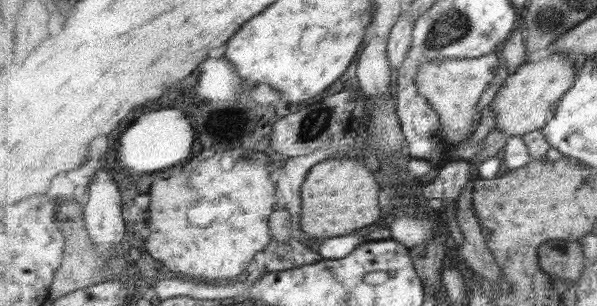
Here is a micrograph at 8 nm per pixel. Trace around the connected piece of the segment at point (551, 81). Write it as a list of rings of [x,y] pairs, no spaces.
[[[556,52],[537,62],[526,62],[513,77],[507,77],[505,84],[491,101],[497,112],[496,127],[505,133],[524,136],[526,133],[542,130],[554,117],[561,100],[574,87],[578,79],[572,57]]]

